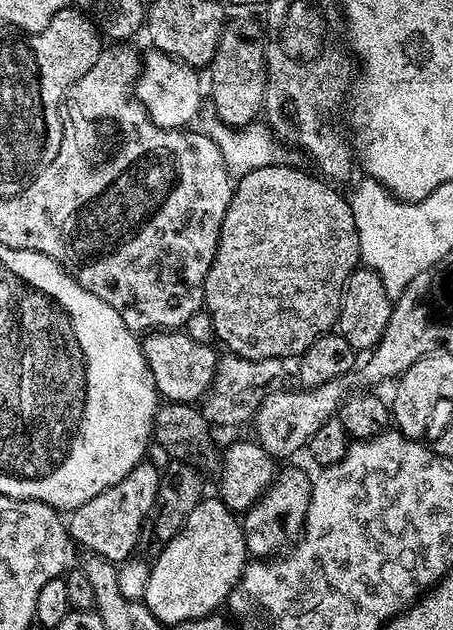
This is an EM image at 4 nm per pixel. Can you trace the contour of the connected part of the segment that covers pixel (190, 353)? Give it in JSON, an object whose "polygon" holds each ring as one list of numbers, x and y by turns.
{"polygon":[[182,329,151,331,141,336,140,342,152,381,163,400,194,405,213,387,220,355,211,344,192,341]]}

